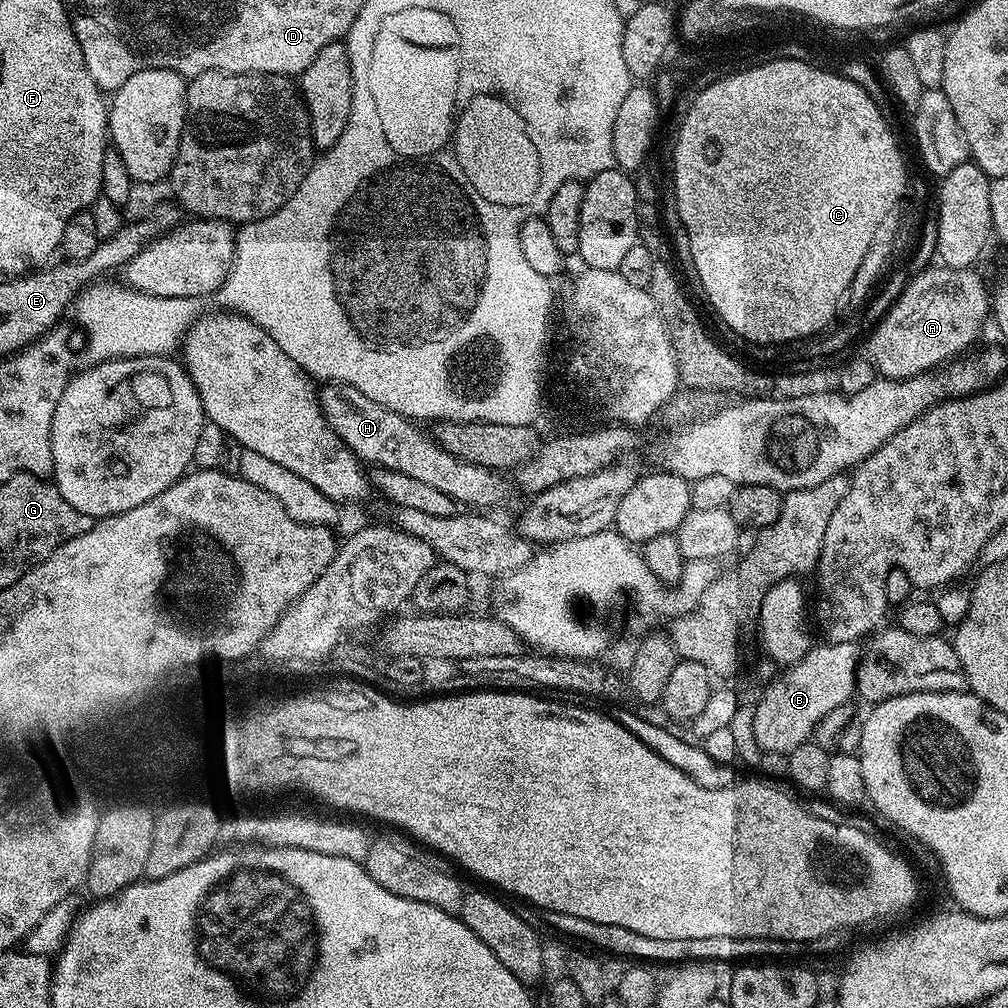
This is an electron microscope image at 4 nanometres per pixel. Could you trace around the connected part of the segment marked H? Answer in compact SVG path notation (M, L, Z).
M328 382L319 389L320 409L324 415L324 421L328 427L334 430L334 434L349 448L358 459L365 465L385 468L386 470L398 470L398 474L407 474L410 478L415 478L421 482L426 482L430 486L435 486L437 490L442 490L442 494L450 494L450 498L456 500L457 505L469 504L472 510L492 510L496 503L504 496L504 484L501 477L493 472L491 468L474 466L470 462L462 462L454 458L454 454L446 454L442 446L432 439L427 431L422 432L408 417L366 398L362 390L354 390L354 386L341 384L339 382Z

